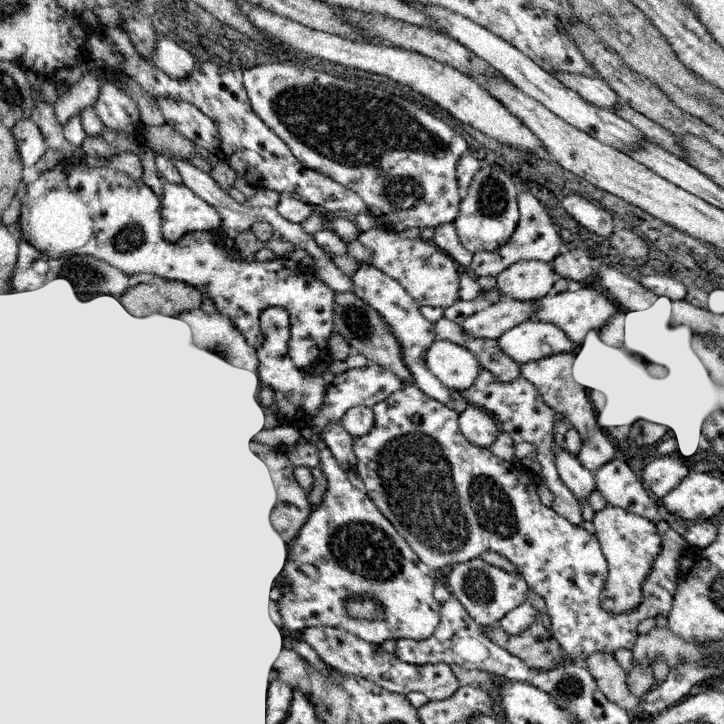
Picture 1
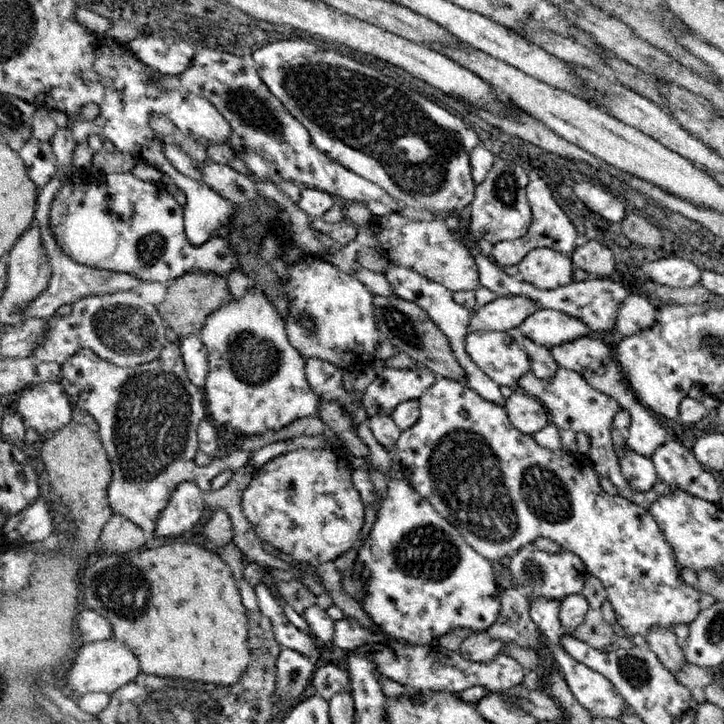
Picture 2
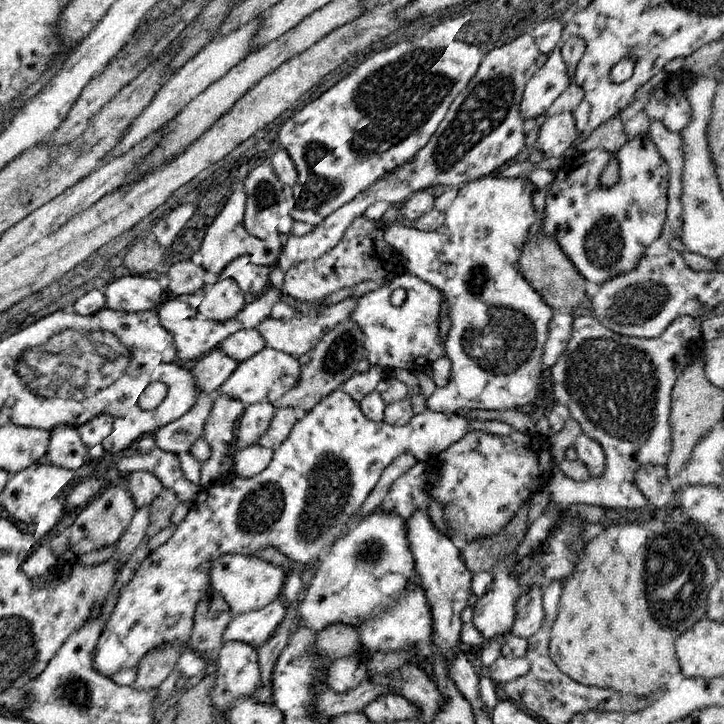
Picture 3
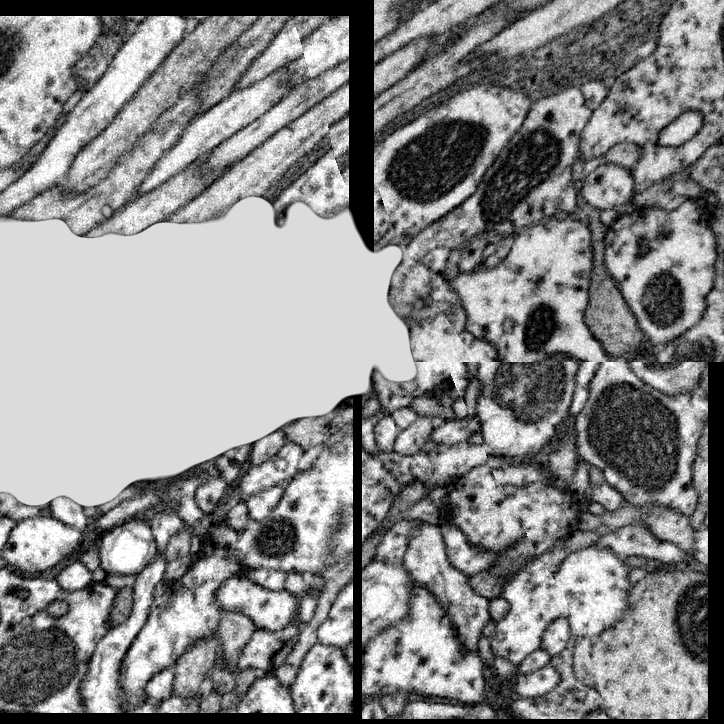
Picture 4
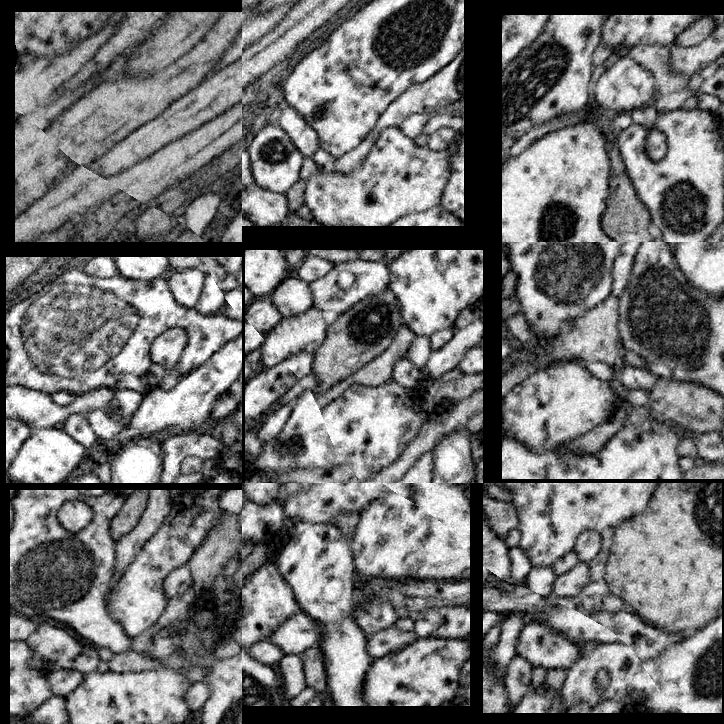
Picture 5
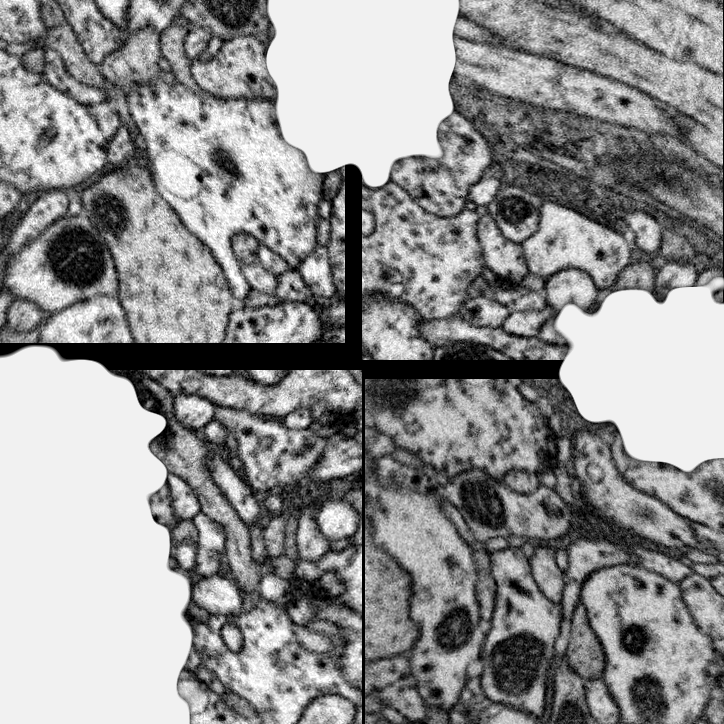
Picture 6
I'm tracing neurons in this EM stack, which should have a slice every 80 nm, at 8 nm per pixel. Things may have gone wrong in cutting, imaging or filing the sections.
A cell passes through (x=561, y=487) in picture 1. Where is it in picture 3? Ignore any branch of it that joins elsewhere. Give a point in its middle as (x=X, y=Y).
(x=177, y=436)

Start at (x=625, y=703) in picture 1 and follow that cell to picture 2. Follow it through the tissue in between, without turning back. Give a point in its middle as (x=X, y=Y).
(x=662, y=641)

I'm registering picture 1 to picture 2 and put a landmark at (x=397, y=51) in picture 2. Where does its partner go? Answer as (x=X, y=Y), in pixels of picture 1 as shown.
(x=391, y=60)

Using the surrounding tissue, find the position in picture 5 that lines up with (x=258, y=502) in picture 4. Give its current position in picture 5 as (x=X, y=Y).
(x=266, y=411)

